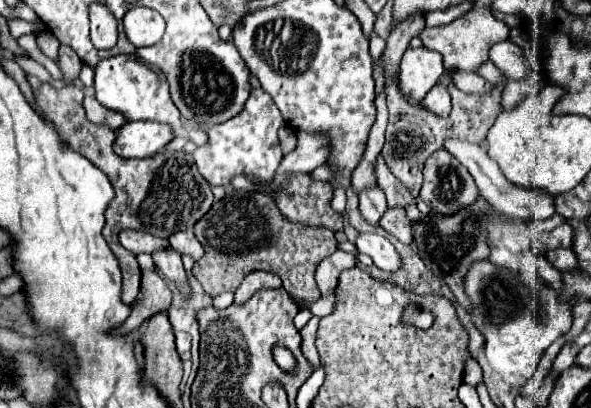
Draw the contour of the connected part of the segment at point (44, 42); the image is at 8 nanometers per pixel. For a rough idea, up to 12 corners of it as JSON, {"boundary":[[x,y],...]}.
{"boundary":[[49,30],[37,36],[41,52],[57,60],[59,42]]}

